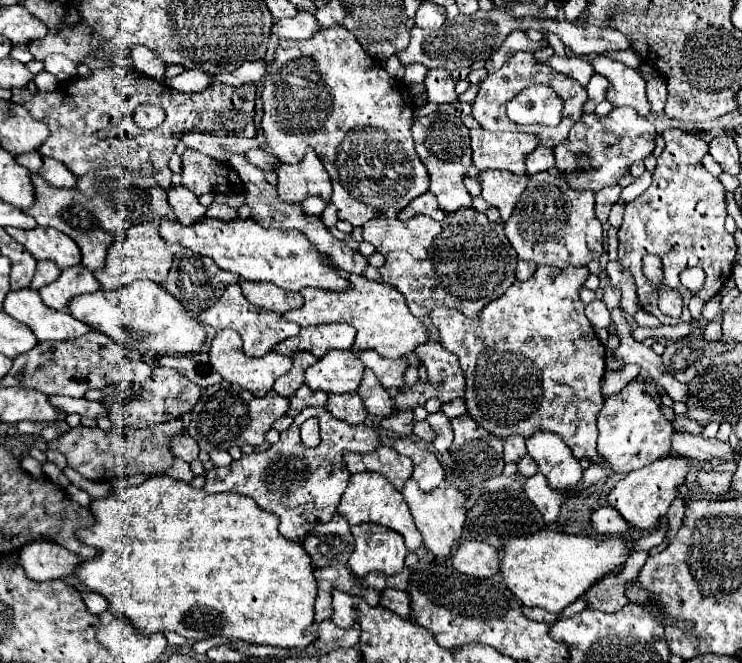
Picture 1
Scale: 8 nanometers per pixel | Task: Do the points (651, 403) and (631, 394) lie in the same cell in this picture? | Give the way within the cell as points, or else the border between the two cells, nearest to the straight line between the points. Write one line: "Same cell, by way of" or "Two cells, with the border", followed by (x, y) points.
Same cell, by way of (641, 403)

